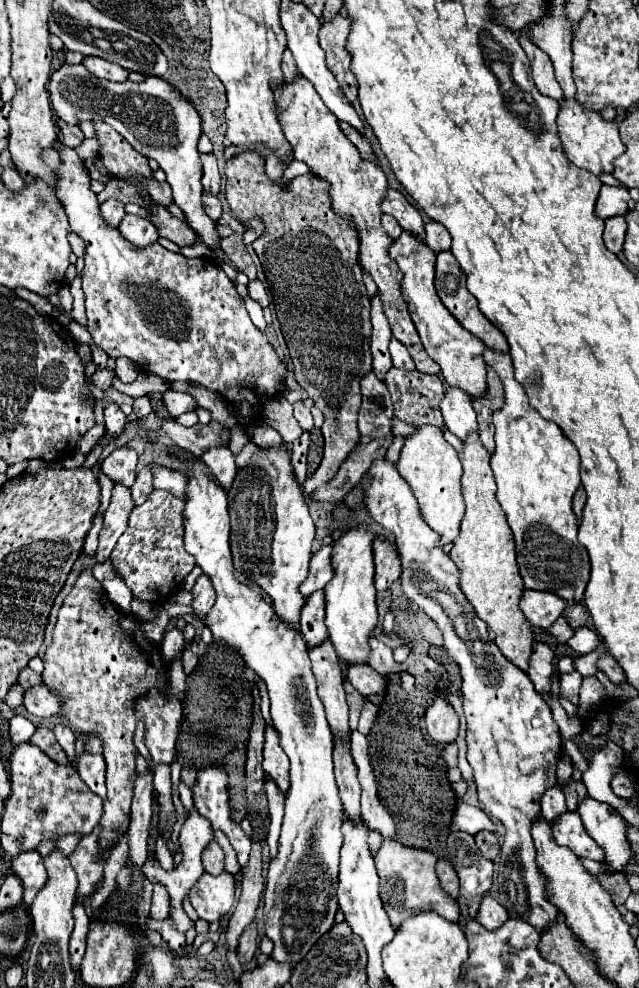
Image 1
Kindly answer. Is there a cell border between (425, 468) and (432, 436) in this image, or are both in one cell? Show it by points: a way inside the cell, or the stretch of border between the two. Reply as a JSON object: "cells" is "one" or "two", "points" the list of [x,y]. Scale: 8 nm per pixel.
{"cells":"one","points":[[433,452]]}

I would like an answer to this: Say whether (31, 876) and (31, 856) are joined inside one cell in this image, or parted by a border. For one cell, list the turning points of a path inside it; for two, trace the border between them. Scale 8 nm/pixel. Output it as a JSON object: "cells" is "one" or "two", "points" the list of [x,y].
{"cells":"one","points":[[32,866]]}

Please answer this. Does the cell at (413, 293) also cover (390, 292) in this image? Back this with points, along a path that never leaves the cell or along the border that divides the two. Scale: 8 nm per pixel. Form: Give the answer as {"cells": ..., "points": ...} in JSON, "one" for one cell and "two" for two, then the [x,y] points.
{"cells":"two","points":[[395,240],[389,252],[390,257],[396,261],[403,273],[401,290],[405,304],[408,306],[408,311],[426,353],[438,363],[440,368]]}

